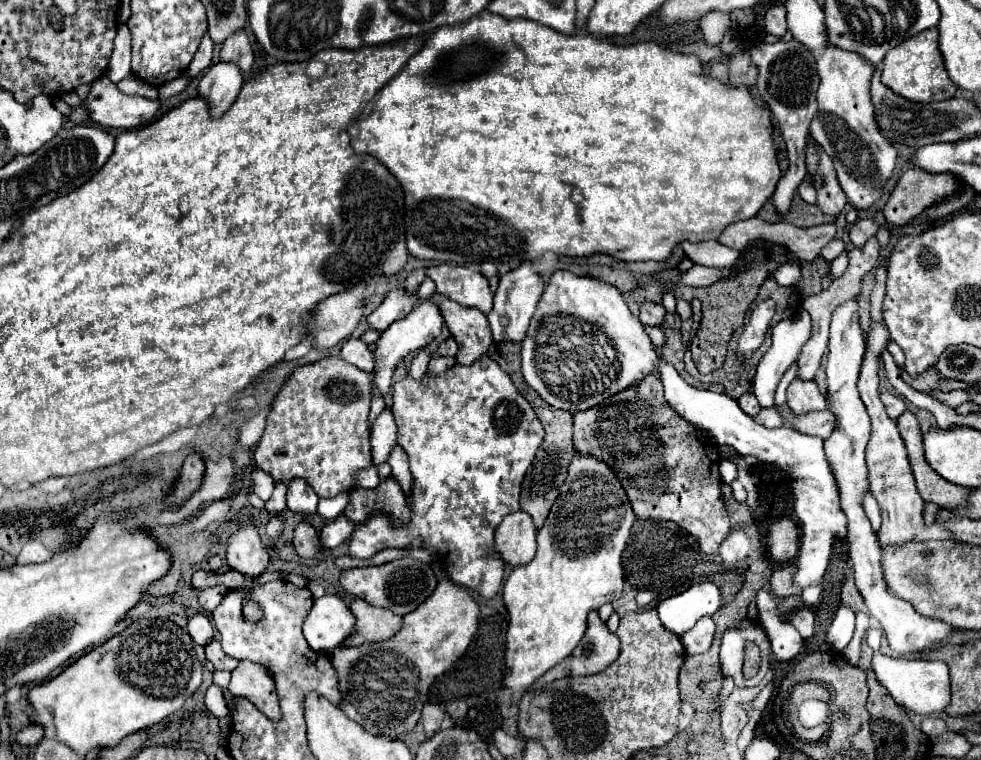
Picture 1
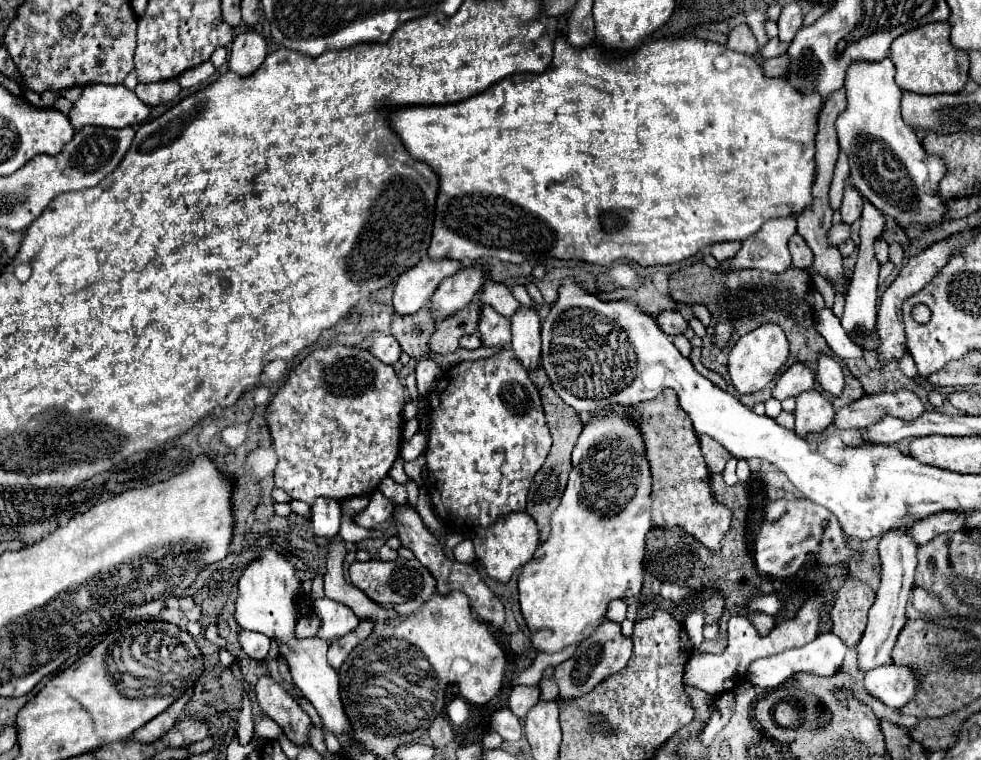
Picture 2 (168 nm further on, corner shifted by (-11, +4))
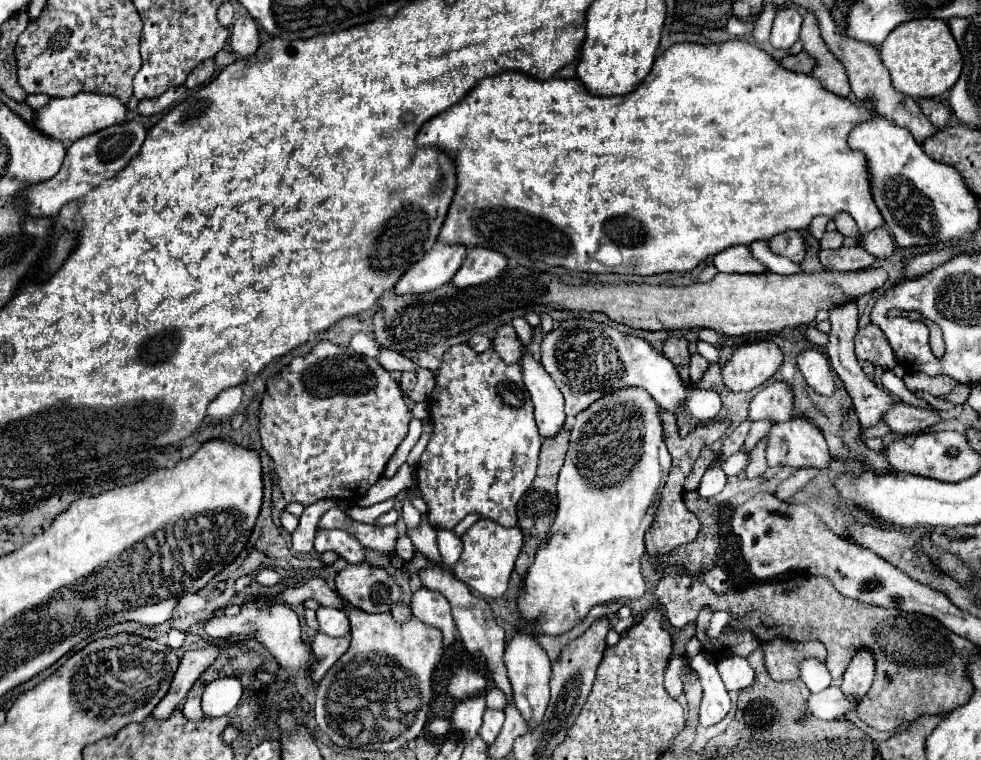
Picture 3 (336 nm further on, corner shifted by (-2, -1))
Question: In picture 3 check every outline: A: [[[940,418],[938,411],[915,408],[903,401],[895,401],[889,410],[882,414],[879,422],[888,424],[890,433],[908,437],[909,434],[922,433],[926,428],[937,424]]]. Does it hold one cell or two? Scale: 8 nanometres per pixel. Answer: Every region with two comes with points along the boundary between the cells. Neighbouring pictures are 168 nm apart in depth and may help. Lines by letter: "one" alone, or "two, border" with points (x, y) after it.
A: one

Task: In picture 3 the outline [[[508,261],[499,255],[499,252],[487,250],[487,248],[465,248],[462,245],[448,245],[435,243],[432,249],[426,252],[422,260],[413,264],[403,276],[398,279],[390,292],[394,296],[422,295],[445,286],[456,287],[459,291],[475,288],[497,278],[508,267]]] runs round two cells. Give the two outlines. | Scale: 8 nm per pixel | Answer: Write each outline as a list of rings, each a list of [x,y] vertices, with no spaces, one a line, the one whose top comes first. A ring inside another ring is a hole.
[[[435,243],[422,260],[398,279],[390,292],[394,296],[422,295],[449,284],[462,265],[467,249],[462,245]]]
[[[467,248],[460,269],[449,282],[459,291],[475,288],[497,278],[508,267],[508,261],[499,252],[487,248]]]

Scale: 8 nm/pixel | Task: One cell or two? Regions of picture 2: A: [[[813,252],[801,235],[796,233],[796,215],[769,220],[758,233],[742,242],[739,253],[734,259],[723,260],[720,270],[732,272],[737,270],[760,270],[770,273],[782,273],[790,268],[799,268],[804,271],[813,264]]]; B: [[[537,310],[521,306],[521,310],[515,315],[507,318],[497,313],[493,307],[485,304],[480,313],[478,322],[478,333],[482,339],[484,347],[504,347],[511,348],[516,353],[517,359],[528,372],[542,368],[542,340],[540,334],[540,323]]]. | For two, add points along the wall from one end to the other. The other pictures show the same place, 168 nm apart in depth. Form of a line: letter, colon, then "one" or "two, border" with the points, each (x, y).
A: two, border (795, 231), (787, 241), (792, 267)
B: two, border (510, 318), (511, 333), (510, 347)

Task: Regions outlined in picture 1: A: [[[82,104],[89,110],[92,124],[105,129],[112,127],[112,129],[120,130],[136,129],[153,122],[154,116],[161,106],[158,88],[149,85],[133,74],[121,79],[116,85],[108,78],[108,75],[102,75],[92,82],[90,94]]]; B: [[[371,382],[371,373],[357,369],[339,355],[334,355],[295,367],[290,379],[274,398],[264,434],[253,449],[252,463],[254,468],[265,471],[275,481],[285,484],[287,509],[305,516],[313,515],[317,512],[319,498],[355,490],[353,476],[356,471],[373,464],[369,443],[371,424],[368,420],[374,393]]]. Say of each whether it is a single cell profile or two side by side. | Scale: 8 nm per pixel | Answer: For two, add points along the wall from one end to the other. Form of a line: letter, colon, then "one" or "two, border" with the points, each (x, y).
A: two, border (116, 85), (121, 92), (126, 94), (140, 94), (147, 98), (158, 100)
B: two, border (286, 486), (295, 477), (301, 477), (319, 497)

